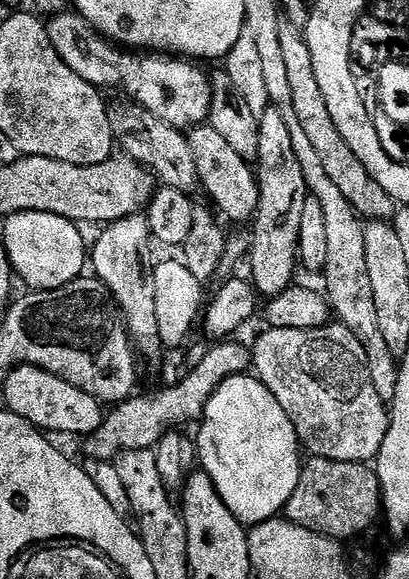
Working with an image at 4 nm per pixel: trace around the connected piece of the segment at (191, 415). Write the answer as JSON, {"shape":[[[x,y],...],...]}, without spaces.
{"shape":[[[220,341],[189,369],[184,375],[181,383],[176,383],[173,387],[168,387],[165,391],[160,391],[156,396],[133,394],[124,400],[123,403],[117,403],[105,414],[102,425],[98,425],[98,429],[94,429],[94,433],[90,433],[83,440],[85,456],[88,459],[107,459],[114,461],[124,451],[147,451],[155,448],[156,442],[169,430],[175,428],[176,423],[192,423],[199,424],[204,418],[204,410],[210,401],[210,397],[214,397],[214,393],[218,389],[218,385],[222,385],[222,381],[226,381],[235,375],[243,375],[252,367],[252,353],[249,348],[244,347],[235,341]]]}

